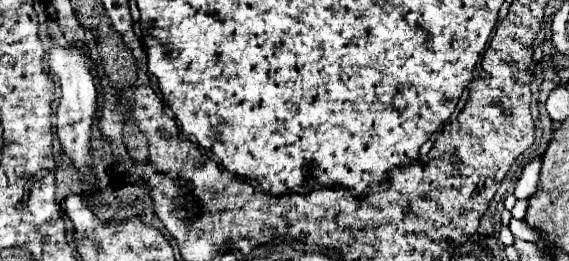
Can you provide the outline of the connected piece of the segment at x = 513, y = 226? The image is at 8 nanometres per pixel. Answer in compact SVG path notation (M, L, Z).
M512 218L510 220L510 232L514 234L514 238L520 238L520 240L528 240L528 242L534 242L540 238L540 232L536 232L536 228L530 228L526 224L526 220L516 220Z

